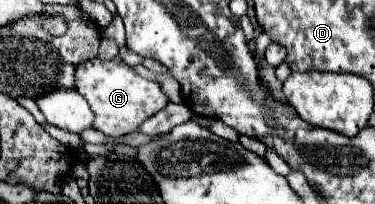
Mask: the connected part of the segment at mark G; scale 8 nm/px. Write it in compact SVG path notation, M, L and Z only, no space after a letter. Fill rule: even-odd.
M95 57L79 63L75 67L75 83L75 91L89 103L91 111L95 113L93 129L113 139L133 133L145 119L155 115L169 103L167 95L155 81L143 79L133 71L133 67L123 63L121 57L113 57L109 61L101 61Z

